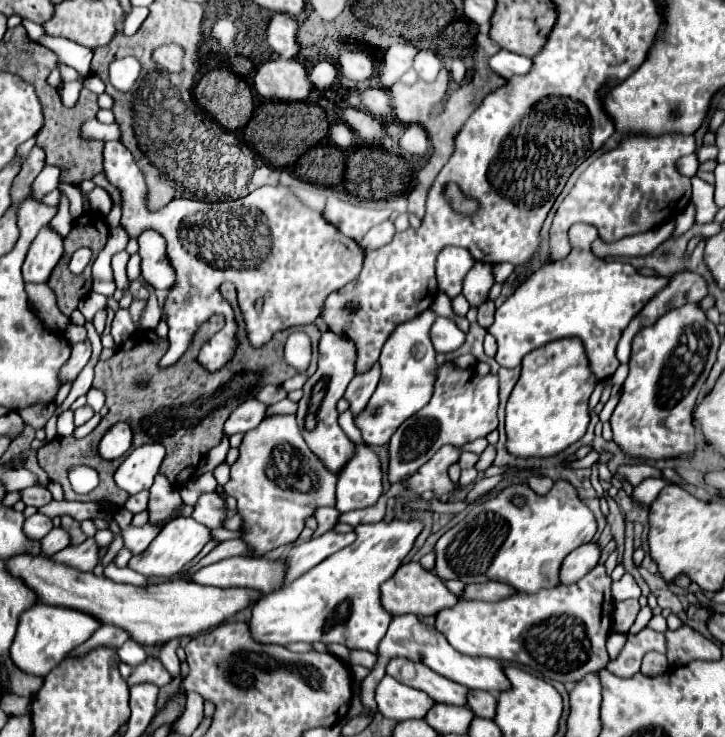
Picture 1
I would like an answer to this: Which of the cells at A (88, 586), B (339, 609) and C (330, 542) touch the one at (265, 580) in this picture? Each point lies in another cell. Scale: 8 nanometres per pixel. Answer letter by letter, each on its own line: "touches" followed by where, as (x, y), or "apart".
A: touches (223, 588)
B: touches (274, 590)
C: touches (284, 570)

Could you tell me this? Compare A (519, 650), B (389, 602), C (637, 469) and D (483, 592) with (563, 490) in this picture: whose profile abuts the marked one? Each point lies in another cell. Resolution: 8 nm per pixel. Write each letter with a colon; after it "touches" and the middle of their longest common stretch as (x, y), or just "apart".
A: touches (538, 591)
B: touches (438, 575)
C: apart
D: touches (497, 582)

